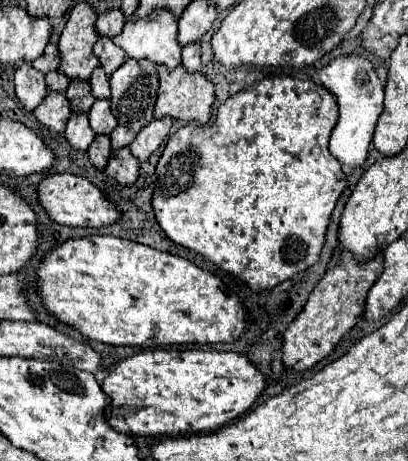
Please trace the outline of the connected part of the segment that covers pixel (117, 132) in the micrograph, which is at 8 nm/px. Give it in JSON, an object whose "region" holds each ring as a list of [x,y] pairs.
{"region":[[[124,126],[114,128],[114,130],[112,130],[112,134],[110,134],[112,150],[120,150],[120,148],[128,146],[128,144],[134,140],[134,136],[136,136],[136,132],[134,132],[134,130],[128,130],[128,128],[124,128]]]}

